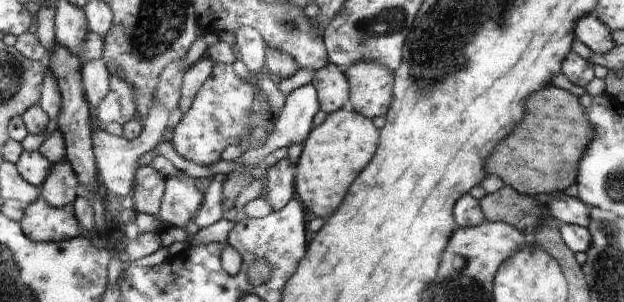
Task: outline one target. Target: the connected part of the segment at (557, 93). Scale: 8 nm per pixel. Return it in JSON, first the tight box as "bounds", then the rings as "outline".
{"bounds":[487,84,593,198],"outline":[[[546,84],[539,89],[539,92],[533,92],[533,96],[525,102],[525,120],[521,120],[521,124],[517,124],[517,128],[509,136],[505,136],[505,140],[497,148],[493,148],[493,154],[489,154],[489,170],[487,172],[498,176],[506,185],[510,185],[518,193],[527,195],[529,198],[536,194],[564,191],[574,184],[580,158],[593,136],[592,126],[583,112],[579,99],[578,96],[554,87],[552,84]]]}

